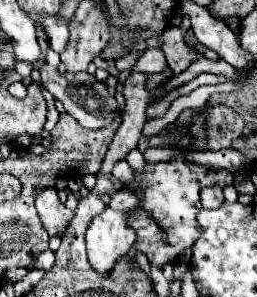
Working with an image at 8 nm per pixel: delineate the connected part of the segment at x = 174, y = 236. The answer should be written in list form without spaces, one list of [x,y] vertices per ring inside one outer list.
[[[178,151],[178,155],[170,161],[162,163],[146,163],[142,171],[134,171],[136,185],[124,183],[124,189],[134,191],[138,197],[138,205],[126,213],[126,225],[136,233],[136,251],[144,253],[150,261],[150,265],[164,267],[174,265],[176,259],[182,255],[184,249],[190,249],[200,233],[200,225],[196,221],[202,205],[200,205],[200,191],[204,187],[226,187],[234,183],[232,173],[220,169],[212,171],[204,165],[196,165],[186,161],[184,153]]]

